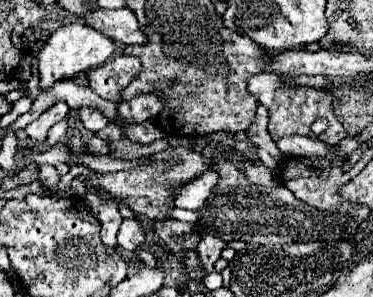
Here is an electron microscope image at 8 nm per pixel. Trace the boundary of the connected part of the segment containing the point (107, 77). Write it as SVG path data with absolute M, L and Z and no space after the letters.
M118 55L110 61L106 61L100 67L94 67L88 71L88 81L92 91L96 91L100 97L110 99L118 103L120 91L138 75L140 71L140 59Z

